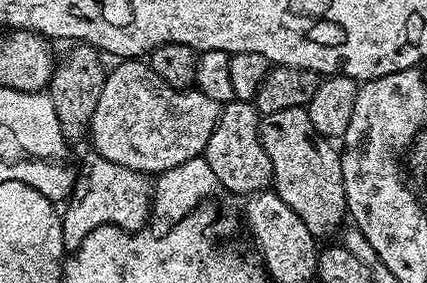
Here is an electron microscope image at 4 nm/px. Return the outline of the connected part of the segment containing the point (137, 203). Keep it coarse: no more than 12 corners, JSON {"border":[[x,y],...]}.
{"border":[[98,154],[79,164],[64,246],[150,219],[150,179]]}

